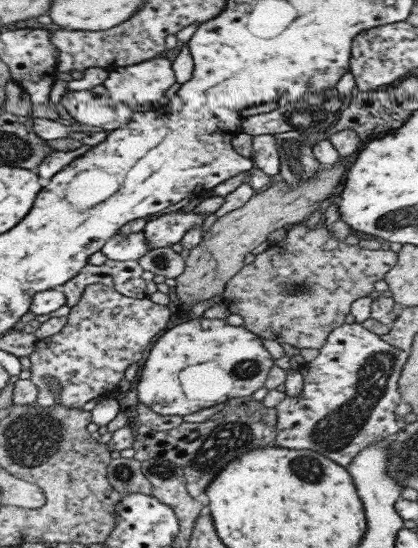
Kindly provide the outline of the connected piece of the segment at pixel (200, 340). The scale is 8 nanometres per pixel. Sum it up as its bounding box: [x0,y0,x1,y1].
[134,316,273,417]

